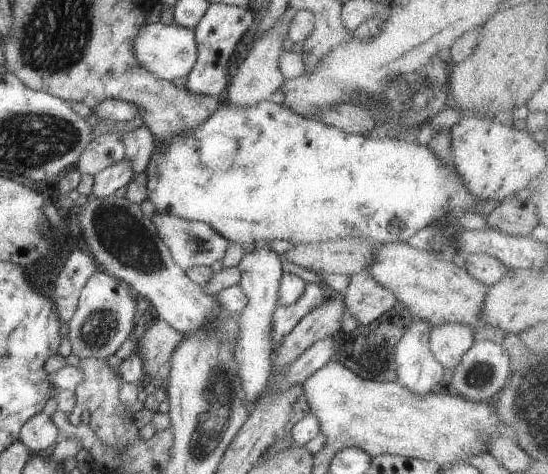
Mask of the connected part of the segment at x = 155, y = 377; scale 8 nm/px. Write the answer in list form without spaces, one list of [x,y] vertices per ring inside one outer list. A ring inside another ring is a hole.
[[[162,319],[143,324],[139,332],[137,353],[145,364],[145,382],[153,381],[163,384],[171,370],[171,356],[179,342],[183,342],[184,334],[175,330]]]

